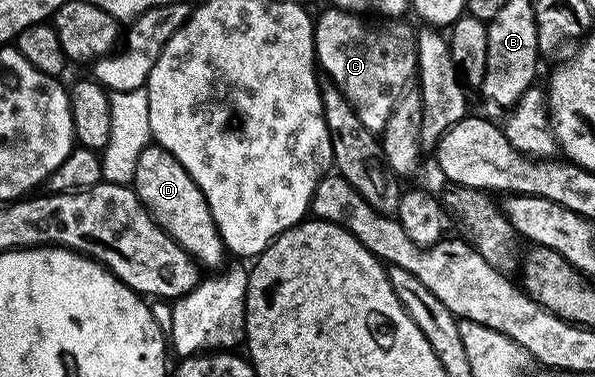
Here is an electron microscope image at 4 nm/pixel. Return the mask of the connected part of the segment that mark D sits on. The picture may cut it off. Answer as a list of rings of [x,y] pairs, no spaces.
[[[158,145],[146,147],[137,158],[133,186],[137,197],[146,205],[148,213],[155,218],[155,223],[161,229],[165,229],[165,233],[169,233],[169,237],[173,237],[173,241],[177,241],[177,245],[181,245],[181,249],[185,249],[185,253],[193,256],[200,268],[217,267],[213,269],[219,269],[224,266],[223,255],[225,256],[225,248],[221,237],[217,233],[213,213],[209,213],[209,205],[205,201],[201,189],[197,189],[193,177],[189,177],[189,173],[185,173],[185,169],[179,164],[177,157],[173,157]]]

